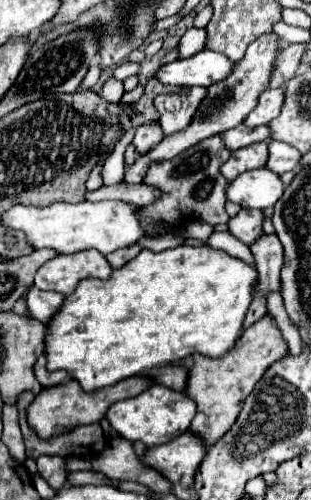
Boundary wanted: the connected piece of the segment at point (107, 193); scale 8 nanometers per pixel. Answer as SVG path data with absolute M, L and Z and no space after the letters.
M119 182L113 186L101 186L99 190L87 194L87 200L123 200L123 202L131 202L131 204L139 204L139 206L149 206L151 202L155 202L157 198L161 198L161 190L155 186L147 186L147 184L127 184L127 182Z

